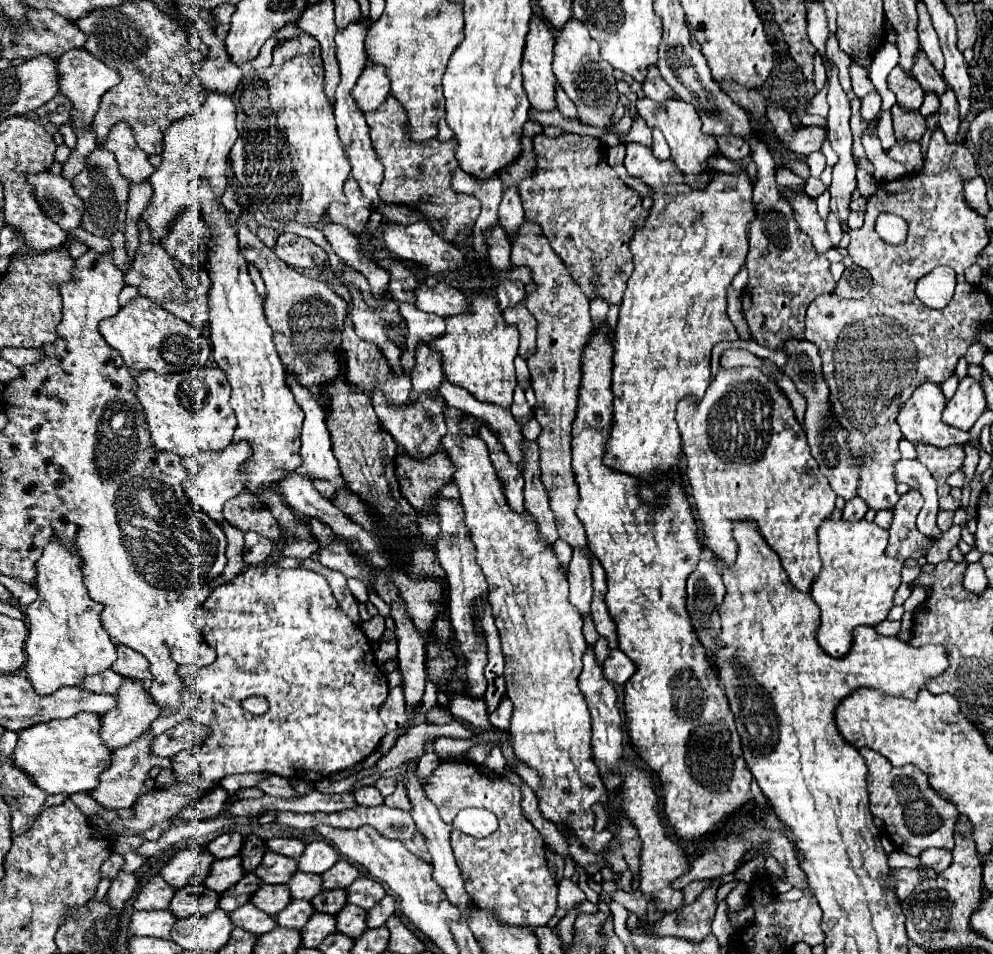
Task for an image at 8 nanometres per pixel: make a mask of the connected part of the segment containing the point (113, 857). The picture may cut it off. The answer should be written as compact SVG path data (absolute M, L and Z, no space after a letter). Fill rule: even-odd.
M110 854L110 858L100 868L100 874L106 876L106 878L110 878L110 880L114 880L116 874L120 872L120 866L122 864L124 864L124 858L120 854Z

